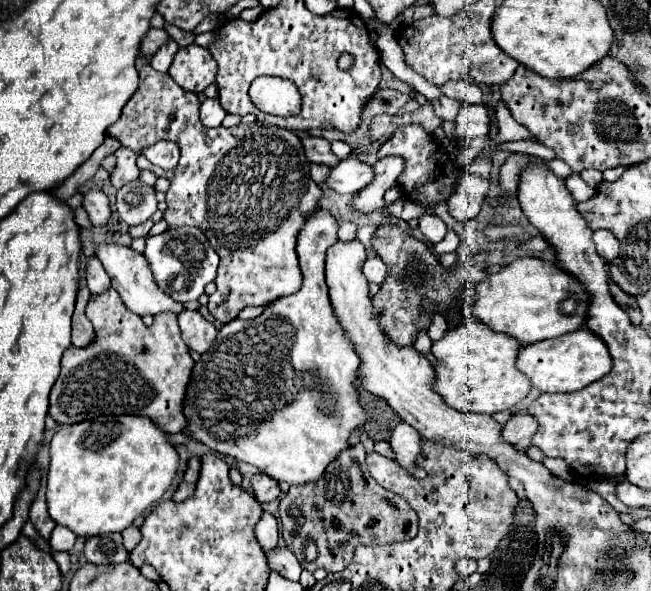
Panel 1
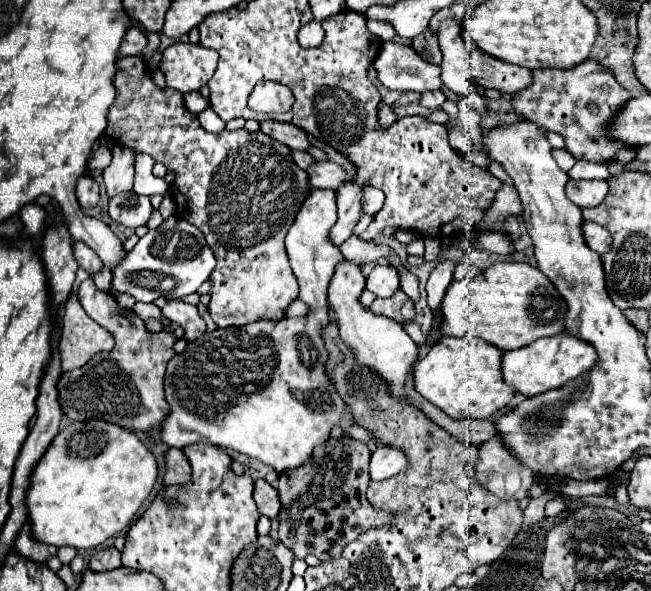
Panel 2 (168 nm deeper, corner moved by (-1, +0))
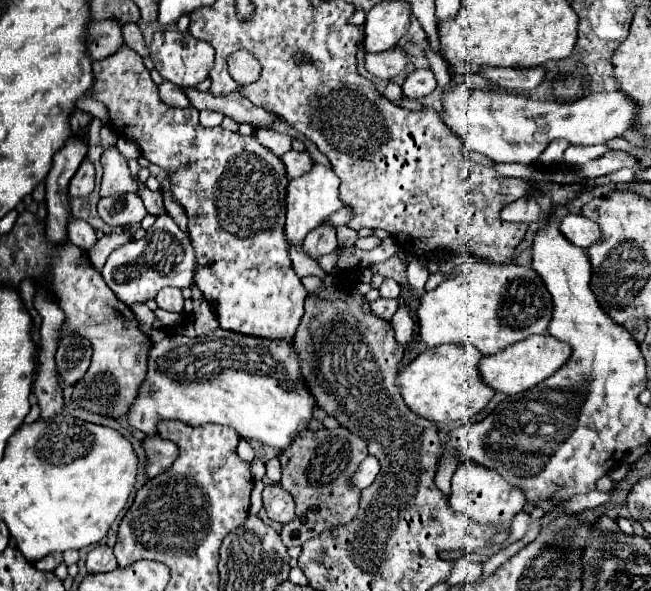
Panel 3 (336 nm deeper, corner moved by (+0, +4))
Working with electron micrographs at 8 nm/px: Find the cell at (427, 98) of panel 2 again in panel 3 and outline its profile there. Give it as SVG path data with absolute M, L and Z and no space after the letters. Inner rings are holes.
M416 70L406 78L406 82L402 86L402 92L408 98L420 100L420 98L428 96L434 88L436 88L436 78L434 78L432 70Z

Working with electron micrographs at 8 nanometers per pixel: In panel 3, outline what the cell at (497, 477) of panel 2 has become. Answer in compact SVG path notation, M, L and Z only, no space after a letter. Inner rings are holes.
M462 462L452 478L450 504L454 510L470 516L476 522L498 524L500 530L506 530L506 528L510 528L512 516L526 506L526 494L522 488L508 484L494 468L486 468L482 464Z

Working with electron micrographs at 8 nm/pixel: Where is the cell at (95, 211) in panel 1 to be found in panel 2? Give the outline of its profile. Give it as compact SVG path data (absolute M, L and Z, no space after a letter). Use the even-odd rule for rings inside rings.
M81 176L77 180L77 200L81 208L93 208L99 202L99 184L91 176Z

